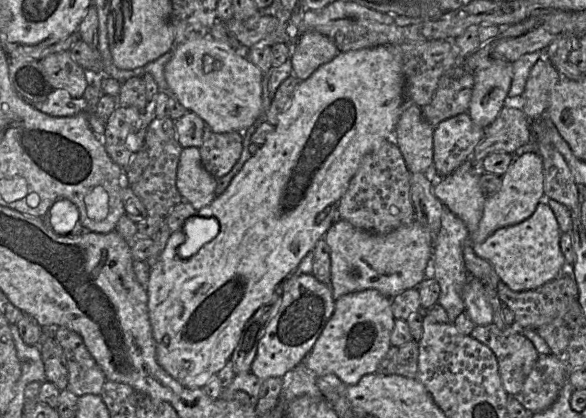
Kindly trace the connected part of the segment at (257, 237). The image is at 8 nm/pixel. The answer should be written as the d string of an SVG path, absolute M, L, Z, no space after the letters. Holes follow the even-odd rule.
M379 45L373 48L339 52L328 63L319 66L313 74L304 81L300 81L294 90L292 99L287 108L280 114L273 132L267 137L265 143L244 164L240 172L232 179L227 189L215 197L211 204L197 211L199 217L214 217L218 220L220 230L217 236L206 243L199 251L187 259L181 259L177 250L185 241L183 231L177 231L170 235L164 250L157 258L152 258L149 281L146 287L148 294L148 312L152 327L153 337L156 343L156 357L161 367L176 379L181 385L190 388L204 387L214 374L217 374L231 358L238 344L241 333L247 321L263 304L269 301L276 289L294 272L302 259L313 251L317 242L322 239L333 223L338 220L338 208L342 196L348 189L352 177L355 175L363 157L371 152L374 147L383 141L392 140L396 125L403 108L409 104L404 95L404 74L399 55L390 46ZM331 207L328 215L321 223L316 223L316 217ZM292 244L298 244L297 252L291 250Z

